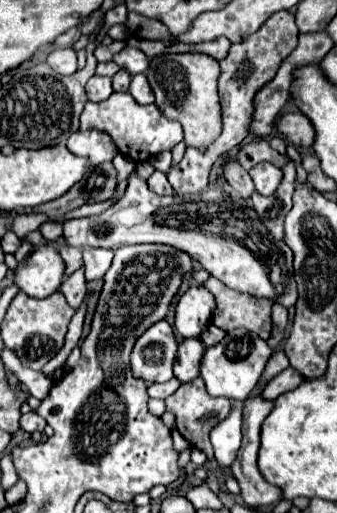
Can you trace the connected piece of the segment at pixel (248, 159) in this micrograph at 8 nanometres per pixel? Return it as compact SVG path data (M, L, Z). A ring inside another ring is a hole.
M259 139L259 141L253 141L253 143L247 143L241 147L239 151L239 159L237 159L245 169L251 169L253 165L257 163L263 163L263 161L269 161L277 167L285 167L285 161L291 161L291 157L285 153L277 153L269 141L265 139Z

